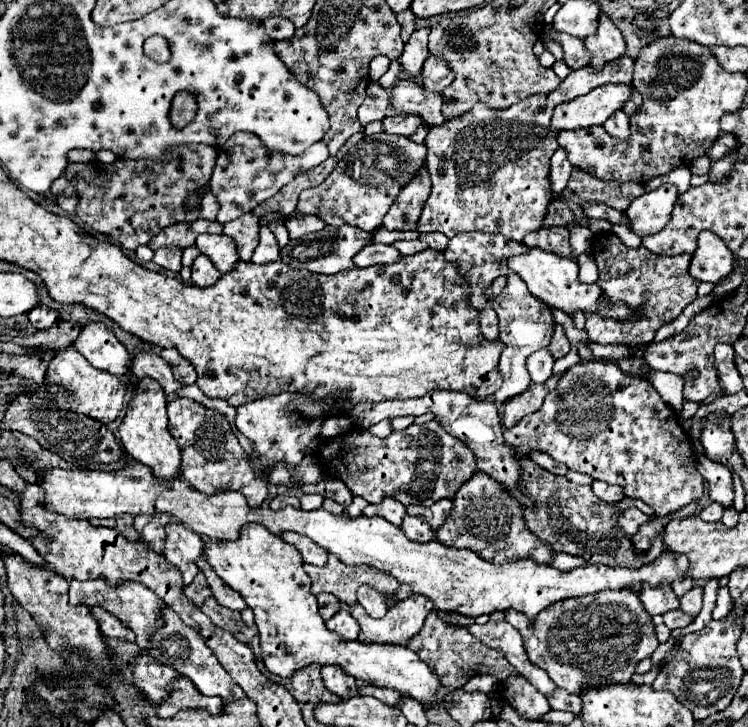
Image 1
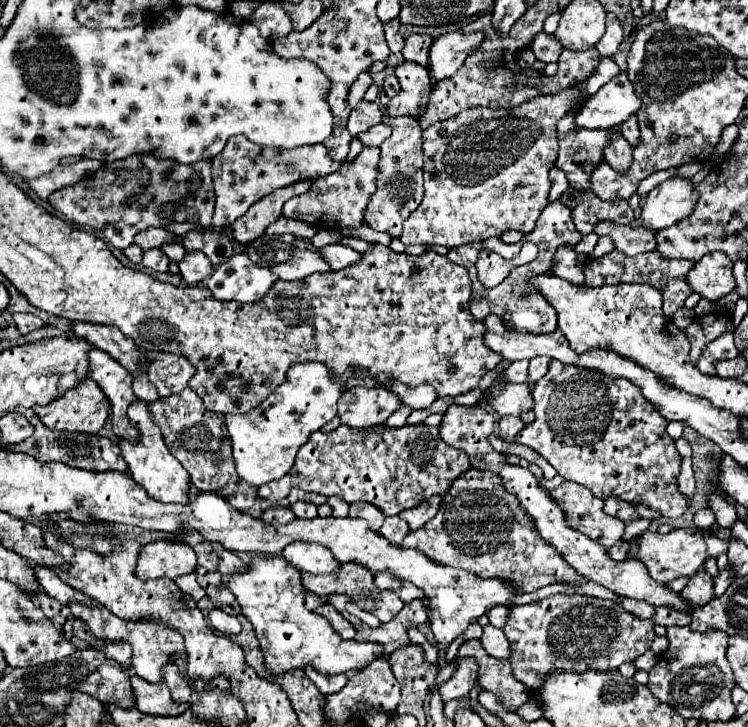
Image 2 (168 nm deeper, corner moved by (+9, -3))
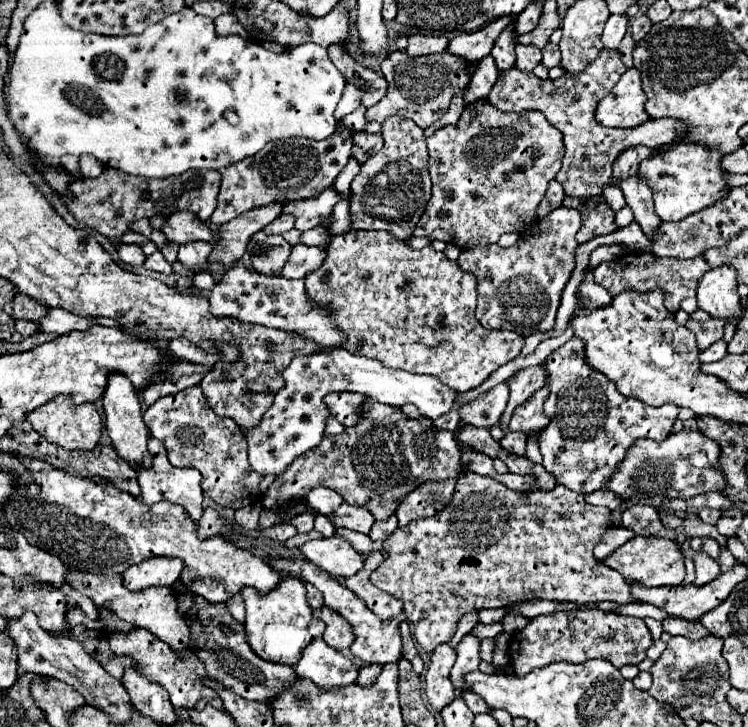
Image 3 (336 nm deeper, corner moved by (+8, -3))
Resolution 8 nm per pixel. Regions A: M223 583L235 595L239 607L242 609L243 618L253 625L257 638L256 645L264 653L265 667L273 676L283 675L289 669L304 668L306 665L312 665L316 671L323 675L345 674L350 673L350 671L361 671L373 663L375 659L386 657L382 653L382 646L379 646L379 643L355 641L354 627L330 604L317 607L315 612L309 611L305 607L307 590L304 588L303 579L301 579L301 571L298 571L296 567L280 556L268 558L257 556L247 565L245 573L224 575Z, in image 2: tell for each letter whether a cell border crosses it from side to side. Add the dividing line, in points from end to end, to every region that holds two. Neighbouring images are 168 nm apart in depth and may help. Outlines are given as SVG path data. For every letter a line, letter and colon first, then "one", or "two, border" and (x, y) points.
A: two, border (315, 612), (321, 614), (341, 638), (353, 640)

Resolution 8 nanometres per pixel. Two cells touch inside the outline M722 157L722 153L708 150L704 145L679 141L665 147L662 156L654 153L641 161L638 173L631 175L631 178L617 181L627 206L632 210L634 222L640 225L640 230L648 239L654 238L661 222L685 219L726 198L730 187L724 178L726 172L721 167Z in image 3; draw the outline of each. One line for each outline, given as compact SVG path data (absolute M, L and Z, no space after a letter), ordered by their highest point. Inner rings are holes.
M679 141L665 147L662 156L654 153L641 161L638 174L646 179L652 190L654 213L657 217L662 222L679 221L726 198L730 187L724 178L726 172L721 167L722 157L722 153L708 150L704 145Z
M635 173L635 175L631 175L631 178L617 181L617 185L623 191L627 206L632 210L634 222L640 225L640 230L648 239L654 238L655 230L658 230L662 221L654 213L652 190L646 179Z

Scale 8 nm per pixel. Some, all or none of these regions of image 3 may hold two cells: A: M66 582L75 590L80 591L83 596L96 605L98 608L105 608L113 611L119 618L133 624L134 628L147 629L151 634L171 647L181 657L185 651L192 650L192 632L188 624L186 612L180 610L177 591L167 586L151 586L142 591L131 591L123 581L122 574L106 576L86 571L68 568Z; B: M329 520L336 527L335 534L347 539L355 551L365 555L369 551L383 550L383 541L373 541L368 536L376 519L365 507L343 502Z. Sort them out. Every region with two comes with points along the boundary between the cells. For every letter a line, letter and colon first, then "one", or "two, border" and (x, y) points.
A: one
B: two, border (336, 528), (343, 526), (367, 534)

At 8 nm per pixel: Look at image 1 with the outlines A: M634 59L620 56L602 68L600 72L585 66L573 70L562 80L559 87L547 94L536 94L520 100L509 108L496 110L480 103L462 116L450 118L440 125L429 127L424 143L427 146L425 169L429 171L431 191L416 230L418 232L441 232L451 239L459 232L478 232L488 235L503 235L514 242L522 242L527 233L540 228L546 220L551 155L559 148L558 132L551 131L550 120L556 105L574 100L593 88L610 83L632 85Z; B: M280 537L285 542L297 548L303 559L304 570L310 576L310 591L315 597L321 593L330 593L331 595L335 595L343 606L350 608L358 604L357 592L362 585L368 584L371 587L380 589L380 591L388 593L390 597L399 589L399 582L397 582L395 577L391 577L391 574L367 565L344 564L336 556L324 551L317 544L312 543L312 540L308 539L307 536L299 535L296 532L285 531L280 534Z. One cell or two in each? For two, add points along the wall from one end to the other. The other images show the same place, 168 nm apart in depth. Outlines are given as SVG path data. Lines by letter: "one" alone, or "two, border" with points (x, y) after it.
A: one
B: two, border (330, 553), (327, 556), (326, 562), (321, 566), (304, 563)

